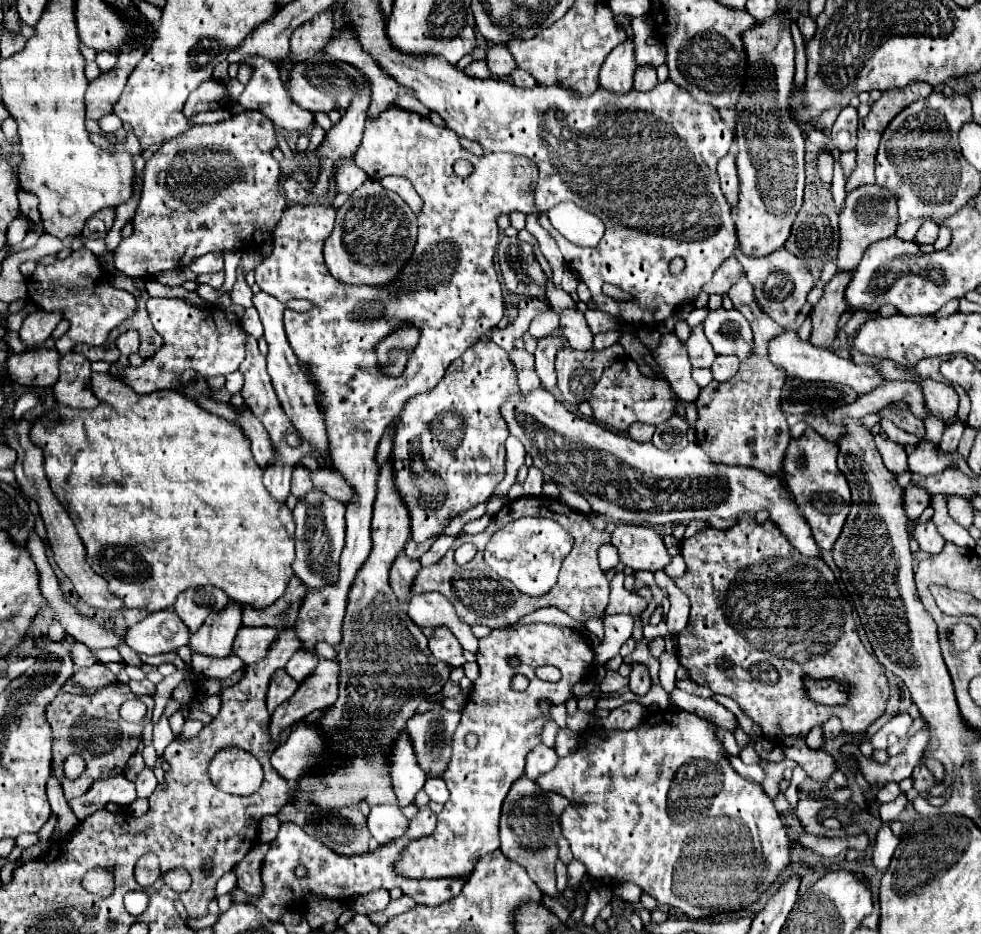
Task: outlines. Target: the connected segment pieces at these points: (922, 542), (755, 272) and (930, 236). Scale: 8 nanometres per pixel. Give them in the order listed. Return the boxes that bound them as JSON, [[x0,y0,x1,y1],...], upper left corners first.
[[912,521,946,555],[734,247,814,327],[914,221,938,245]]

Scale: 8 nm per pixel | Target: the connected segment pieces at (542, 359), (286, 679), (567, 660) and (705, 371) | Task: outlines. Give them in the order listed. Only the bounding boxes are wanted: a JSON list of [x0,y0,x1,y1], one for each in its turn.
[[536,339,564,389],[266,669,298,713],[394,623,594,879],[691,368,712,387]]

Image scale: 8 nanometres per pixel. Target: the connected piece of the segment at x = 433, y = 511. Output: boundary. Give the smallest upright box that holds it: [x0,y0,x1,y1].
[392,339,520,541]

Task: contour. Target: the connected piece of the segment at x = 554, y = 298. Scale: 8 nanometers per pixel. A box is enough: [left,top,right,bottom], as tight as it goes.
[548,281,576,315]

